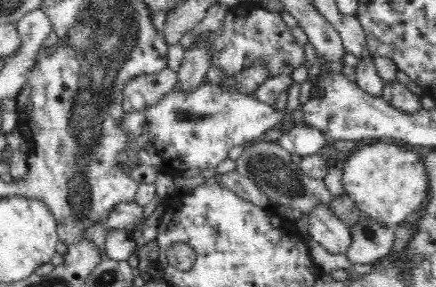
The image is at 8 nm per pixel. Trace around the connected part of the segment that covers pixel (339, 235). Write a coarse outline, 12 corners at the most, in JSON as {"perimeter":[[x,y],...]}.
{"perimeter":[[327,204],[308,214],[313,241],[330,254],[346,254],[350,229]]}

